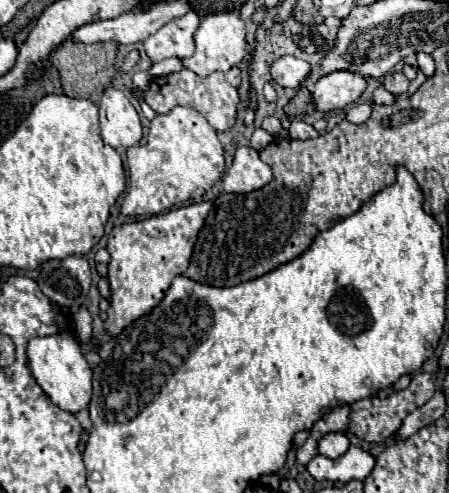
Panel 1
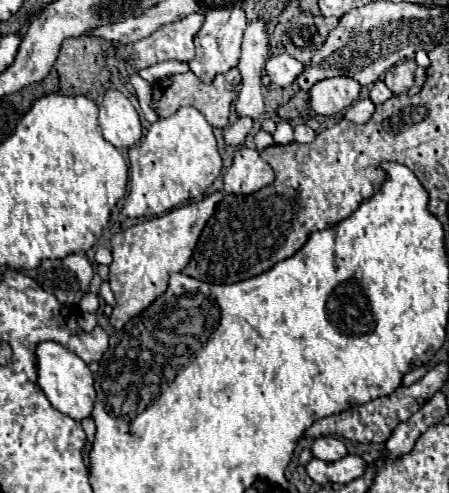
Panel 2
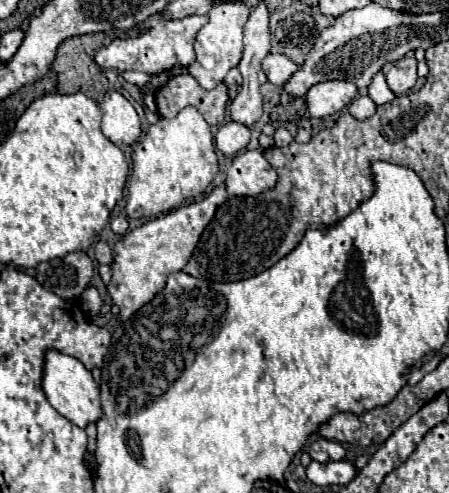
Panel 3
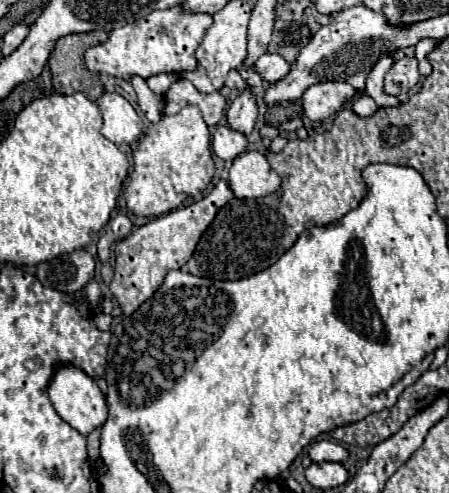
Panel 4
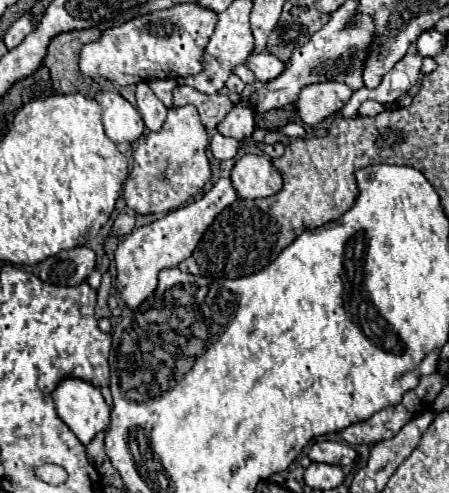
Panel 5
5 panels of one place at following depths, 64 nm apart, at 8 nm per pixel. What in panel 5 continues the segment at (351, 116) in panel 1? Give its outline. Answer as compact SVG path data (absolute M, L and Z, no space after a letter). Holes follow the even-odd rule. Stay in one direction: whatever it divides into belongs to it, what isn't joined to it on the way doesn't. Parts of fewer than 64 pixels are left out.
M366 100L362 106L360 106L360 116L376 116L380 112L384 112L386 106L376 102L376 100Z

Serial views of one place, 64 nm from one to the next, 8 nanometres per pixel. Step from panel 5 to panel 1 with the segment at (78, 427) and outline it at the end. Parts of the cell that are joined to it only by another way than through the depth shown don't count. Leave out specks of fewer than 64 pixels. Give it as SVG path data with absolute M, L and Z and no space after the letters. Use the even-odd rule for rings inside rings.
M58 334L46 338L32 338L28 344L28 366L38 382L38 386L48 394L48 398L62 410L76 414L88 408L92 398L92 370L82 356L78 342L72 334Z

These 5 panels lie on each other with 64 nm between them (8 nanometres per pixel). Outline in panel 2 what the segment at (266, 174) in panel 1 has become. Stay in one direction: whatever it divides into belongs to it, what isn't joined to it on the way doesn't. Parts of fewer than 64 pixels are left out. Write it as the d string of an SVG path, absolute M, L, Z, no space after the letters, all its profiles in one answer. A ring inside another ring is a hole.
M240 148L234 156L232 166L224 174L226 194L254 194L274 182L274 170L264 162L258 150Z

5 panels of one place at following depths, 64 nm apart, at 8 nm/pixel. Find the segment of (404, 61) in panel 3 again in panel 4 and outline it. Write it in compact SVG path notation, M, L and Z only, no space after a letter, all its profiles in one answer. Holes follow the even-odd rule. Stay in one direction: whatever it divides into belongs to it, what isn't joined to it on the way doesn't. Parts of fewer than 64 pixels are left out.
M402 56L396 60L396 64L386 74L384 94L388 94L388 96L406 94L412 86L418 84L418 80L420 80L418 60L414 56Z

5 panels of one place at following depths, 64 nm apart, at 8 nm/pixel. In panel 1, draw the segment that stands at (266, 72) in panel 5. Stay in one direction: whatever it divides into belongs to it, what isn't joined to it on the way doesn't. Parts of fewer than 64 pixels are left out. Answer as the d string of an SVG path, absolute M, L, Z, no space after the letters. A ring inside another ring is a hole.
M280 56L270 64L272 80L284 88L298 88L310 72L310 64L294 56Z

